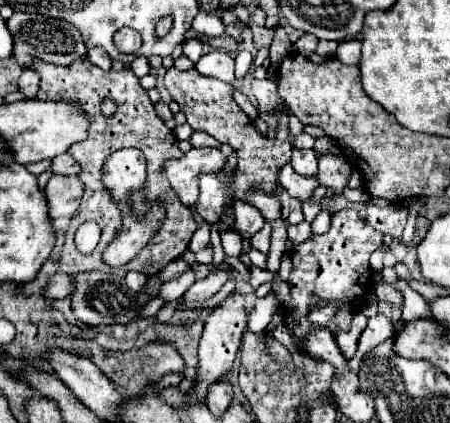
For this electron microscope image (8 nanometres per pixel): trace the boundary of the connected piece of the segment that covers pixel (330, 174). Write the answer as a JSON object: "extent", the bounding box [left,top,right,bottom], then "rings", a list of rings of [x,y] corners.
{"extent":[317,154,351,194],"rings":[[[317,154],[319,158],[319,174],[317,180],[321,186],[331,186],[335,194],[341,194],[341,190],[347,186],[349,174],[351,174],[351,164],[333,154]]]}

